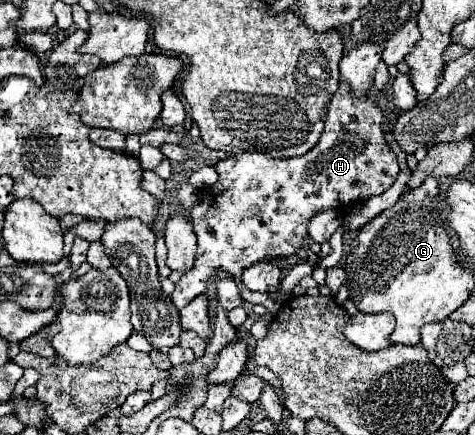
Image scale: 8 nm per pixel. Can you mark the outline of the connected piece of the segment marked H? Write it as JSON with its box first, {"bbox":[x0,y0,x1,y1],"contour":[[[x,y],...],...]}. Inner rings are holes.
{"bbox":[170,83,400,309],"contour":[[[340,83],[340,89],[334,93],[328,105],[322,137],[316,143],[316,147],[310,149],[306,155],[294,159],[272,159],[262,153],[242,153],[220,161],[216,165],[220,179],[206,191],[202,191],[200,195],[202,201],[190,211],[194,233],[198,237],[198,251],[194,269],[190,269],[190,273],[184,273],[180,277],[174,293],[170,295],[174,307],[182,309],[196,295],[204,293],[208,277],[218,269],[224,269],[228,275],[238,279],[242,275],[242,269],[256,261],[294,255],[302,247],[302,239],[308,235],[308,221],[316,211],[322,209],[348,211],[360,199],[364,201],[384,193],[396,181],[400,169],[396,155],[392,153],[382,135],[380,123],[382,123],[382,109],[370,97],[352,99],[350,87],[346,83]]]}

